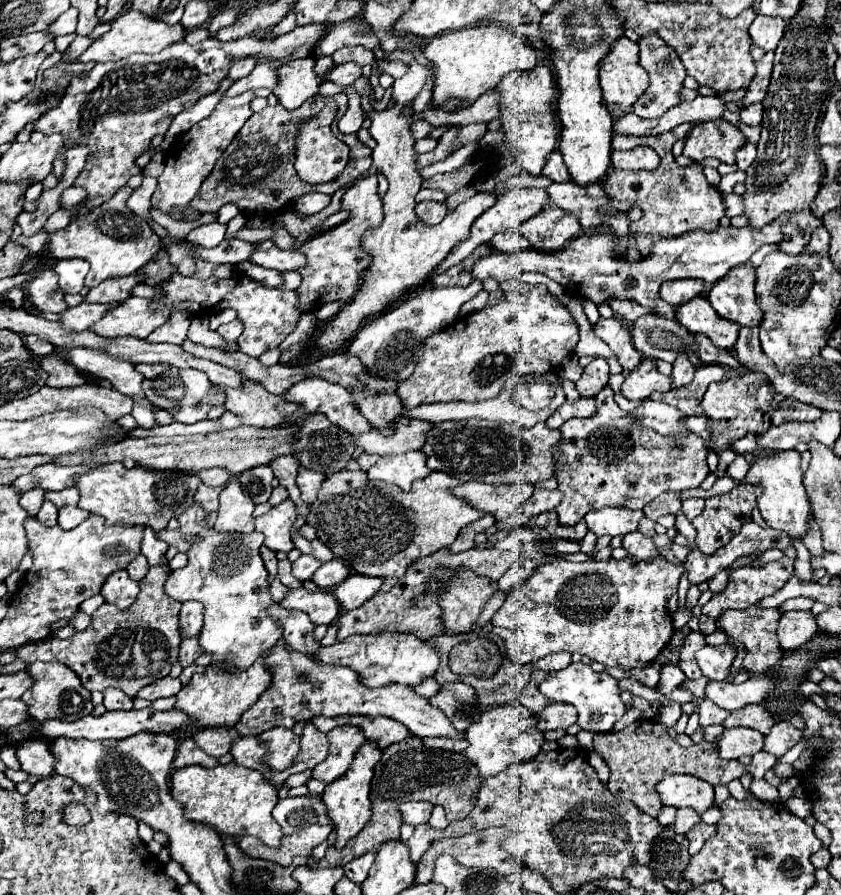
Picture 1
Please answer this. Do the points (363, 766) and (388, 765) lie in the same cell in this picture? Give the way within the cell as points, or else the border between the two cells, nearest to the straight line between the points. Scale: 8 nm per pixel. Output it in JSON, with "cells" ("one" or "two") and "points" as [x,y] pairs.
{"cells":"two","points":[[345,844],[367,826],[373,815],[373,805],[369,796],[372,775],[374,775],[375,766],[381,759],[382,749]]}

